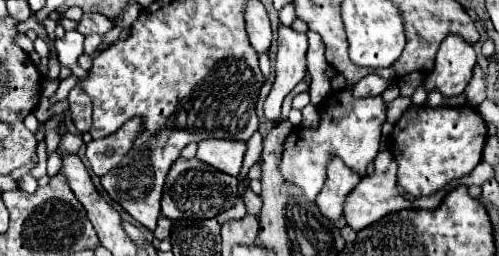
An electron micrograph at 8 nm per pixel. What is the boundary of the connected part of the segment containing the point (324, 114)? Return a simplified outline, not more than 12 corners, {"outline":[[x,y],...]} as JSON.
{"outline":[[330,93],[316,127],[294,127],[280,173],[314,201],[340,157],[354,173],[378,155],[382,97]]}

